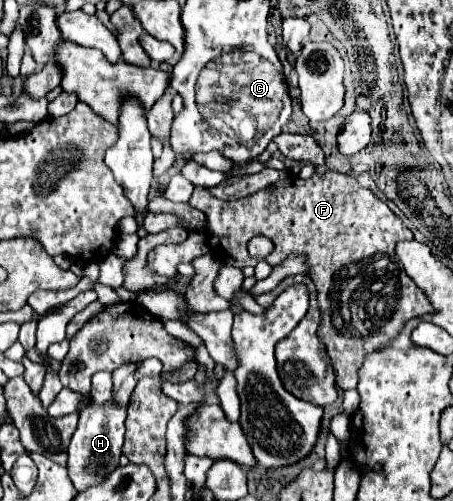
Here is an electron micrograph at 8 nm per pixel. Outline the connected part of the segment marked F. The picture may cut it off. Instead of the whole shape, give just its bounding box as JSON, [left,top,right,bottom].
[189,167,434,391]

